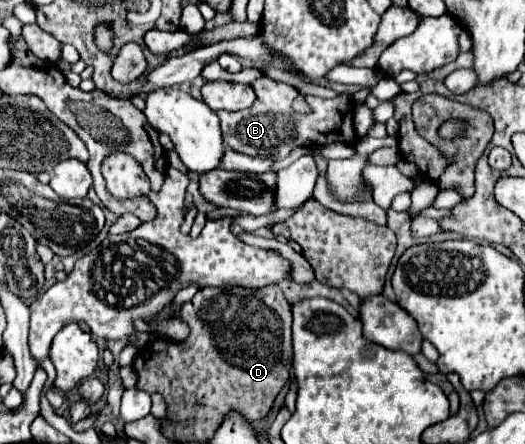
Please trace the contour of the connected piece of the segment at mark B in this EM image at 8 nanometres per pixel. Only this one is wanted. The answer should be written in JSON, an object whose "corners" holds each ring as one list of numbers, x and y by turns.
{"corners":[[261,77,259,81,255,81,255,93,257,93,257,99,249,109,235,111,235,113,229,113,229,111,217,113,221,119,225,145,239,153,245,153,251,157,265,153,267,157,275,157,275,161,281,161,291,153,291,149,301,145,311,145,311,143,327,145,335,139,349,145,357,141,357,135,353,131,353,105,349,95,339,95,335,99,319,99,319,97,307,95,305,99,311,107,311,113,301,115,291,107,299,91,287,83,277,83,273,79]]}

